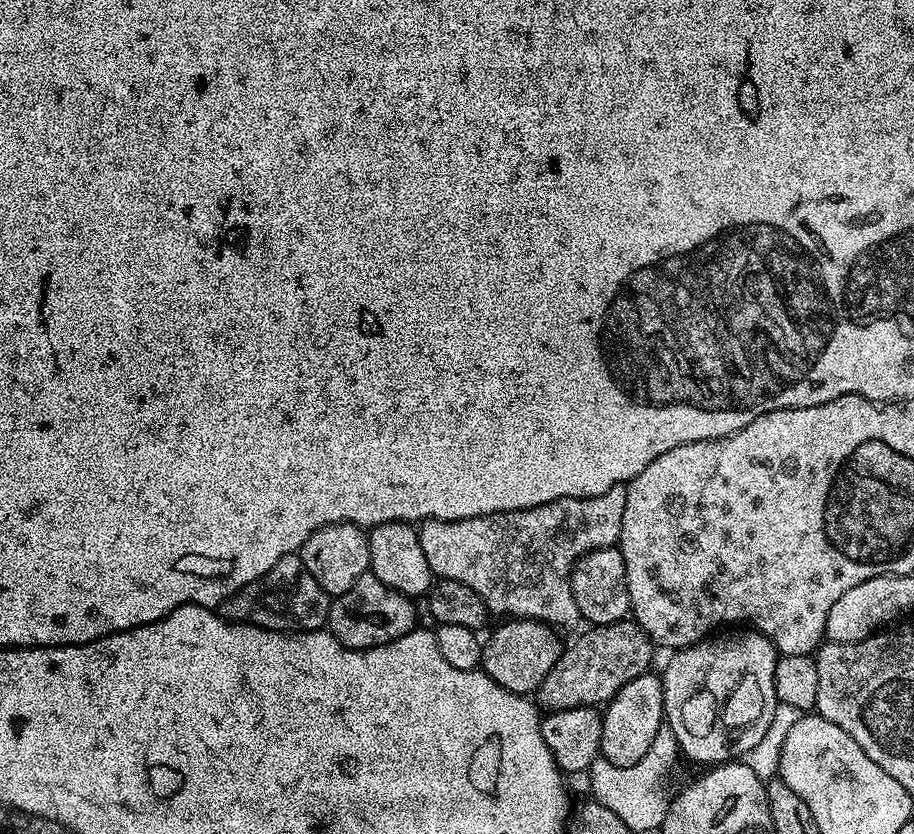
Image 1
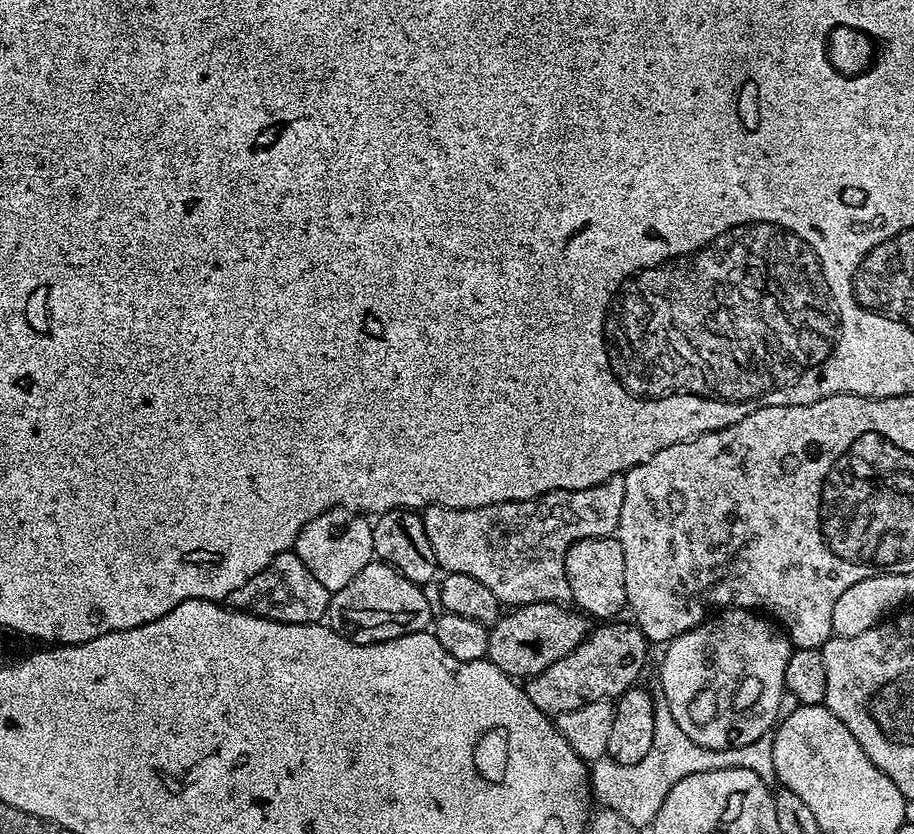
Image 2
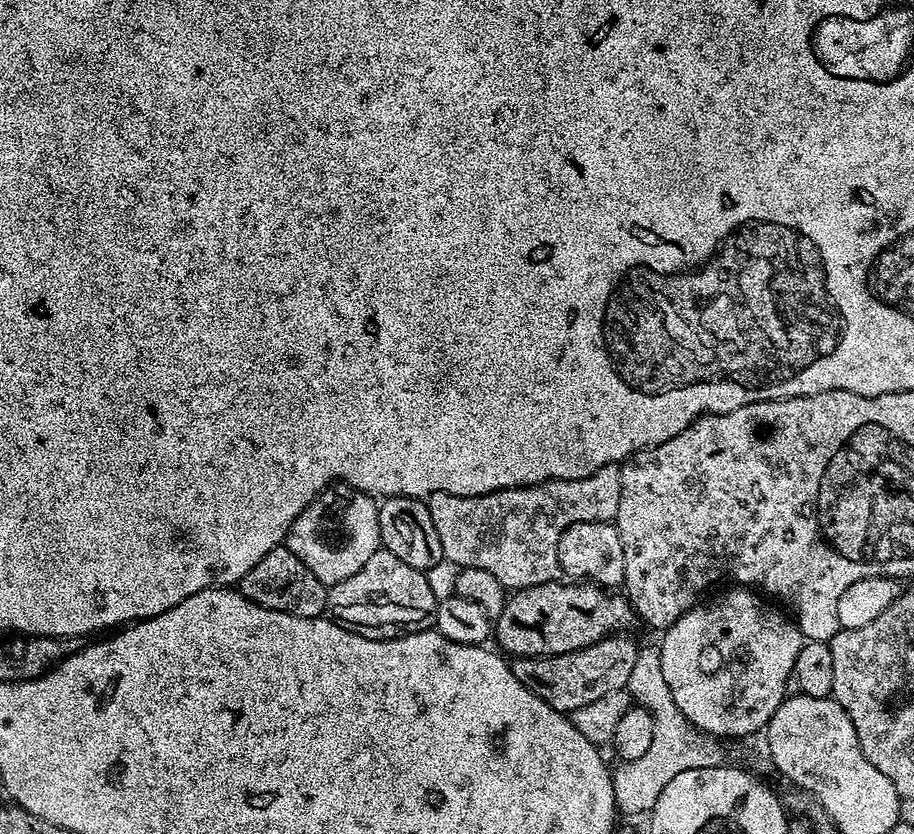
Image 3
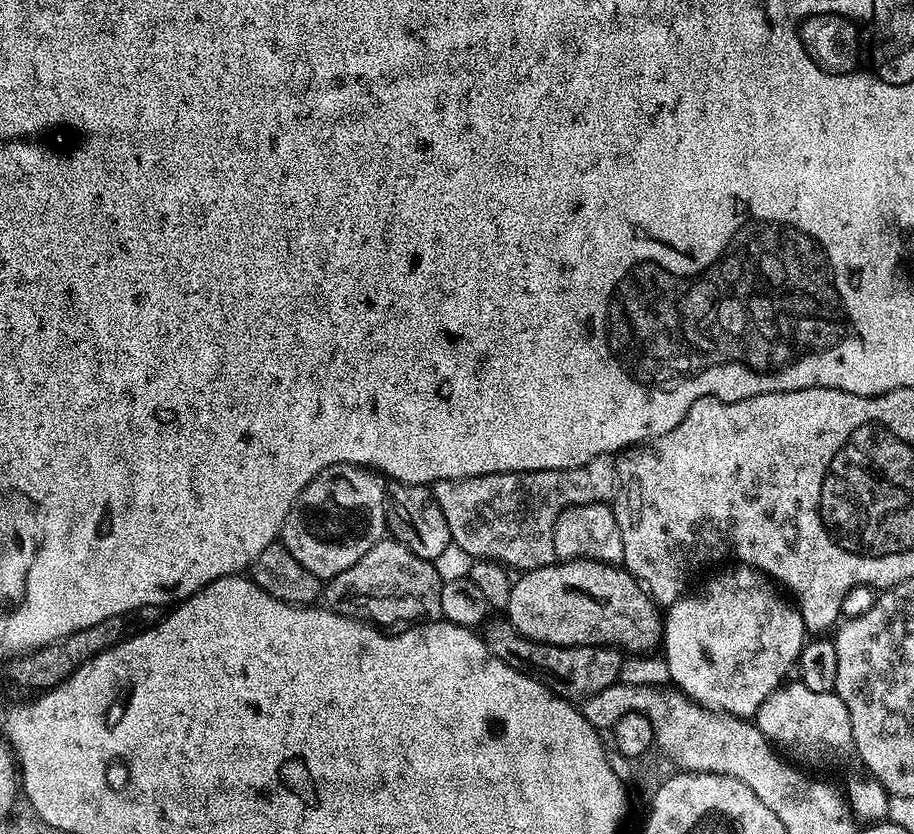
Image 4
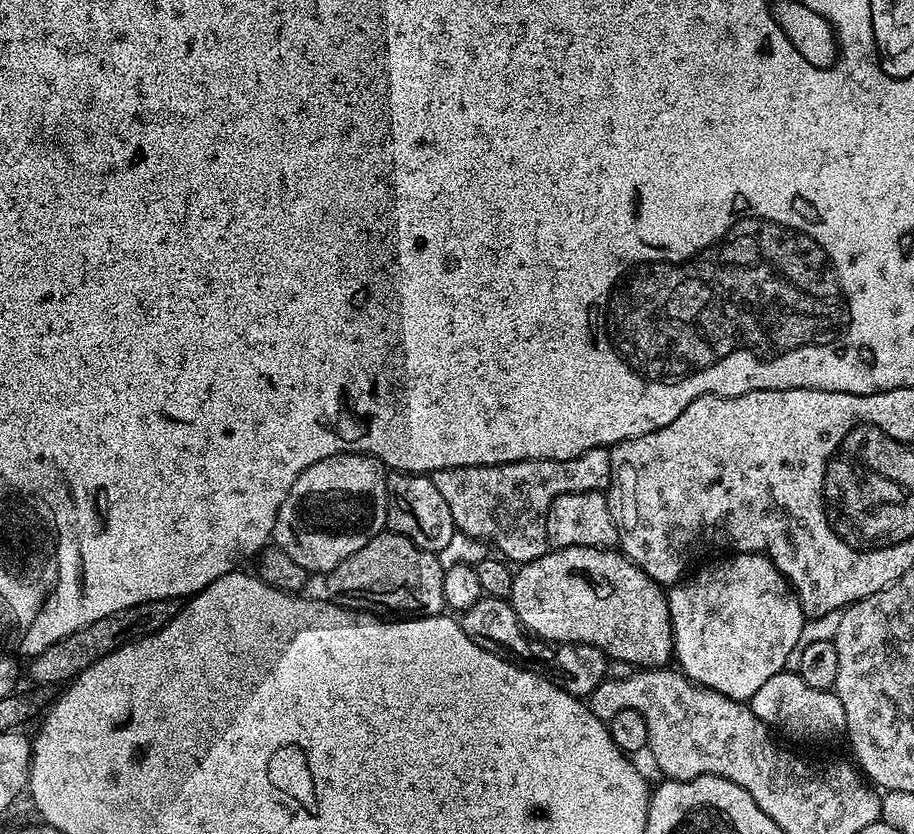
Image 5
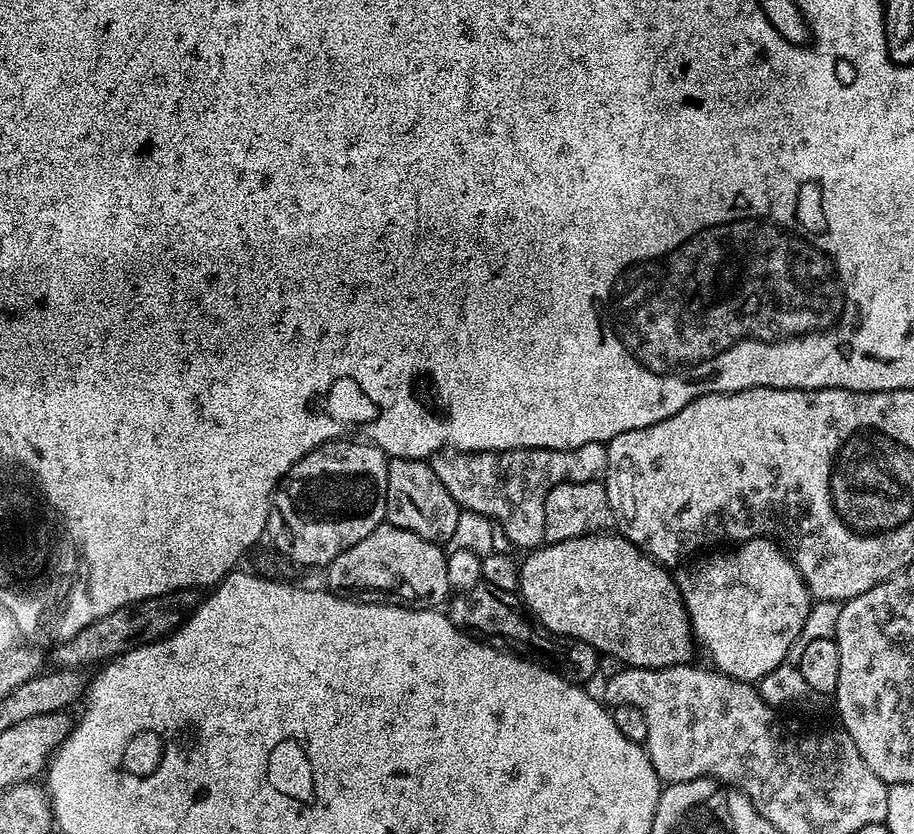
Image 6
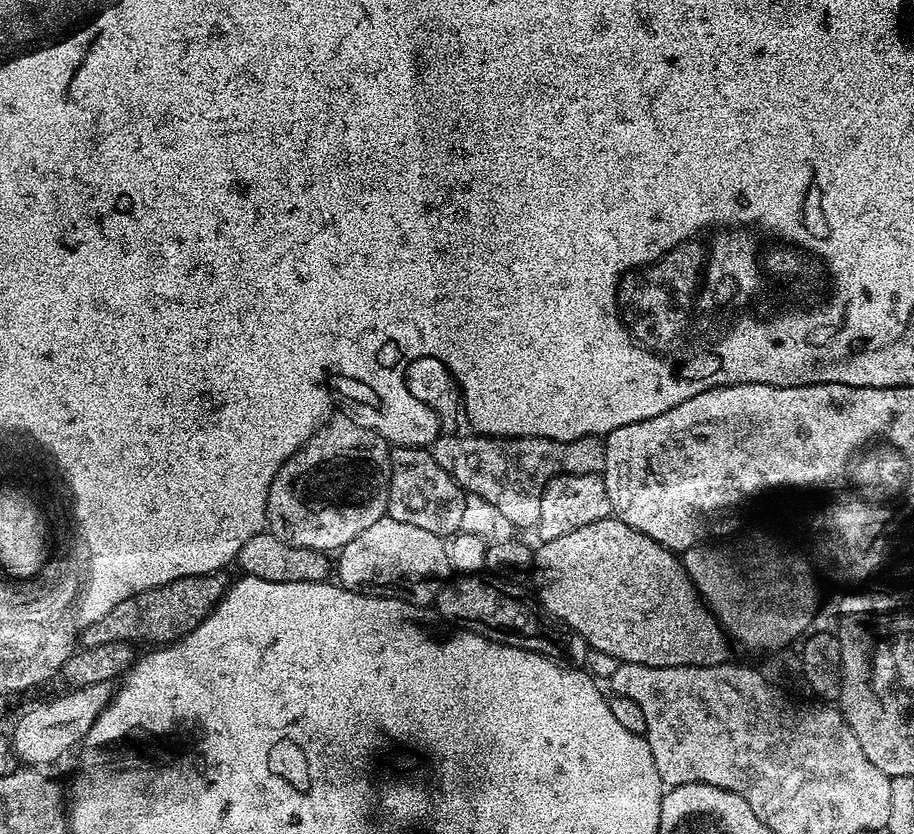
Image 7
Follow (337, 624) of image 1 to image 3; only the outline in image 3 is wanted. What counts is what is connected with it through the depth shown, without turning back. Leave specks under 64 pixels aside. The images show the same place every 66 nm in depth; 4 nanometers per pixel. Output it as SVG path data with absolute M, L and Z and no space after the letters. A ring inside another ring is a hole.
M383 550L370 554L366 566L358 574L350 574L346 582L338 582L328 588L327 615L331 619L353 629L372 630L389 624L392 630L427 632L436 623L438 595L432 589L425 573L414 566L406 566L402 558Z

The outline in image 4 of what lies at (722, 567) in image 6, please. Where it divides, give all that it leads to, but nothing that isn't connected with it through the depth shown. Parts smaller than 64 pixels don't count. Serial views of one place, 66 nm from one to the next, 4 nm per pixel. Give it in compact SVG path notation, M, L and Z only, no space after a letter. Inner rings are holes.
M751 566L732 567L736 568L728 568L725 572L720 572L717 576L710 577L697 592L689 591L687 594L679 596L672 604L667 605L666 615L663 617L662 655L669 666L669 681L679 691L683 692L689 700L695 700L697 704L700 704L704 708L726 712L729 716L752 718L755 717L765 698L785 681L787 676L784 675L791 668L793 671L794 665L799 661L800 652L806 643L806 629L800 609L796 607L795 603L789 602L786 599L785 593L777 587L771 576L766 576L760 569Z

